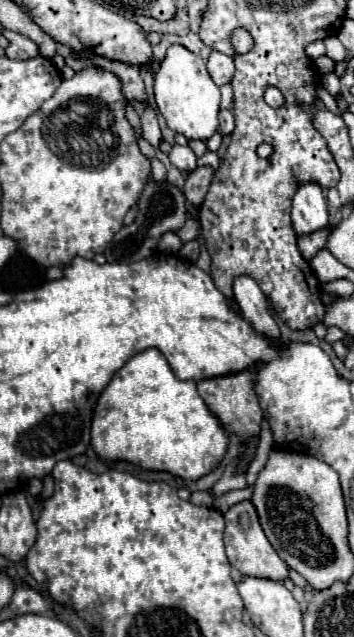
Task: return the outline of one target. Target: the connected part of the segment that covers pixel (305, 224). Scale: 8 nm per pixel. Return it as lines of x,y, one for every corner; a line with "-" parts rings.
302,183
292,199
292,225
298,235
312,233
328,225
328,201
318,183

